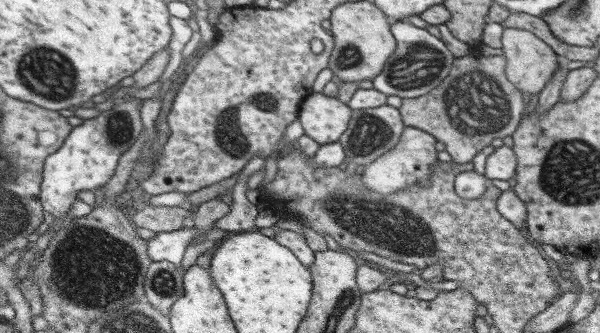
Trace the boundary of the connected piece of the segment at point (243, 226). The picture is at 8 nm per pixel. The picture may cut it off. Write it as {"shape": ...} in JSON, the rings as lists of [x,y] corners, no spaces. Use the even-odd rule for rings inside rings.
{"shape":[[[254,156],[254,158],[248,160],[248,163],[238,173],[236,184],[230,190],[232,195],[230,214],[224,216],[212,229],[220,229],[227,235],[258,230],[254,225],[257,210],[246,199],[245,191],[246,181],[253,173],[264,168],[265,160],[265,158],[260,158],[260,156]]]}

